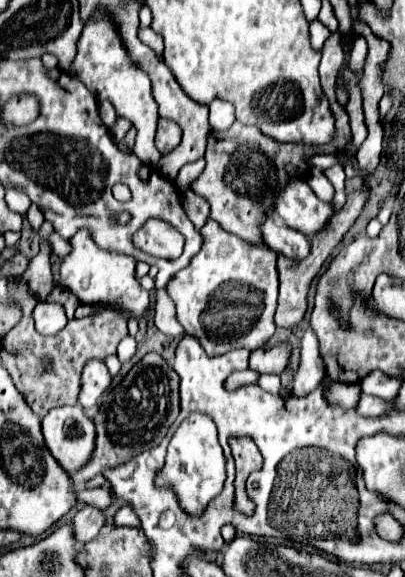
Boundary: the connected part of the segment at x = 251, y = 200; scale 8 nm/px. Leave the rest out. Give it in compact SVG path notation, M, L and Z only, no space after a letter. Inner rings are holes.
M234 123L228 131L220 135L212 135L208 139L206 153L222 153L218 157L206 155L206 171L190 185L192 191L206 197L210 203L210 217L218 221L228 233L238 235L244 241L260 245L258 223L272 213L272 201L278 191L286 185L288 175L284 171L286 163L298 165L308 175L306 159L312 155L306 145L300 143L278 143L266 135L262 135L256 127L248 127L242 123ZM218 147L218 149L210 149Z

